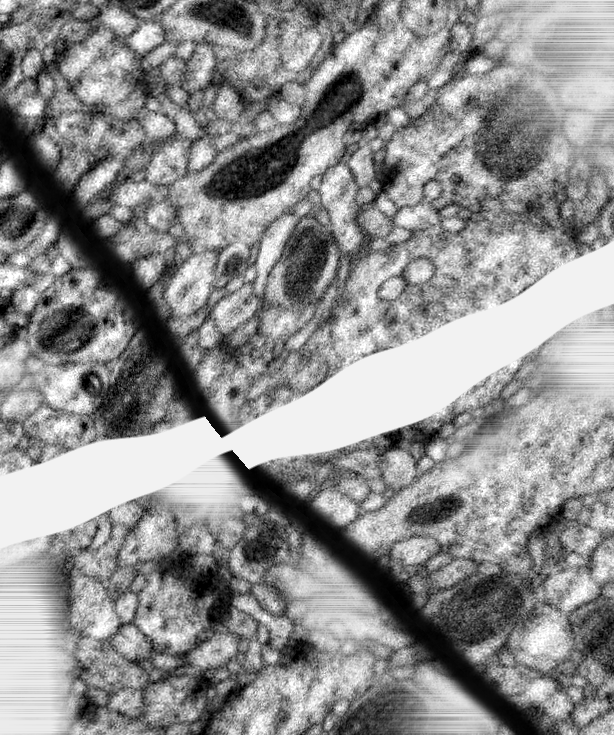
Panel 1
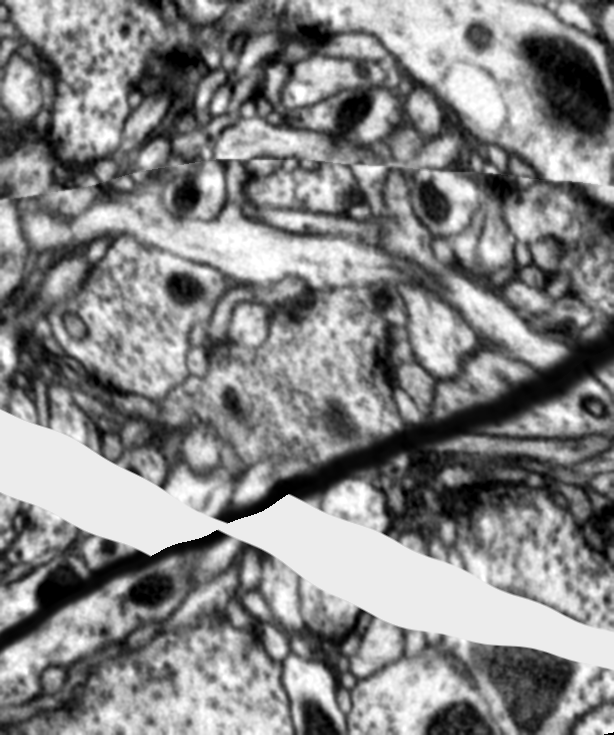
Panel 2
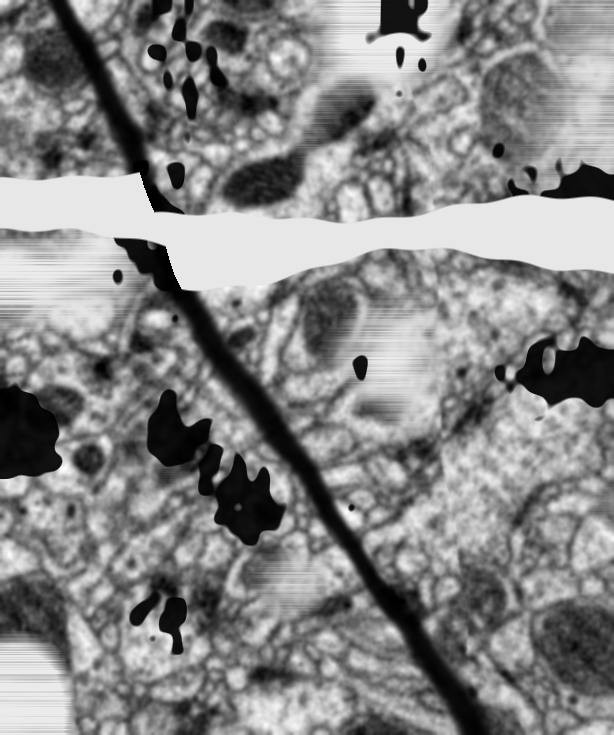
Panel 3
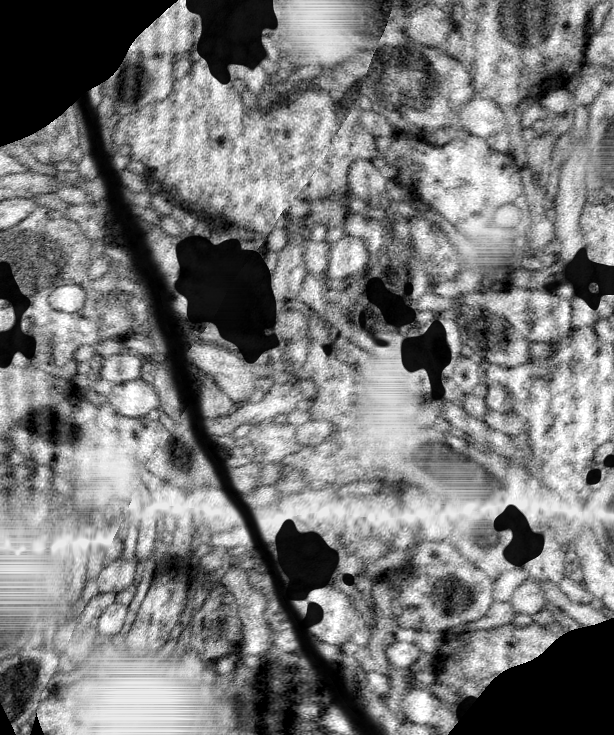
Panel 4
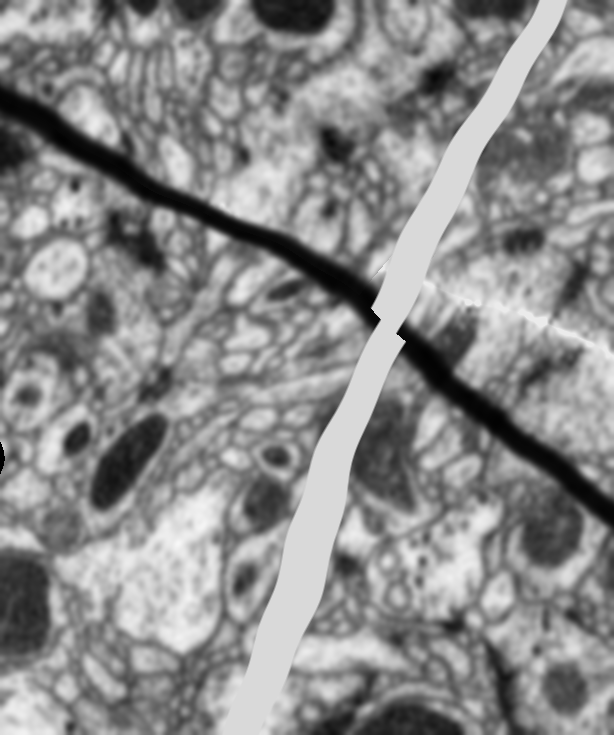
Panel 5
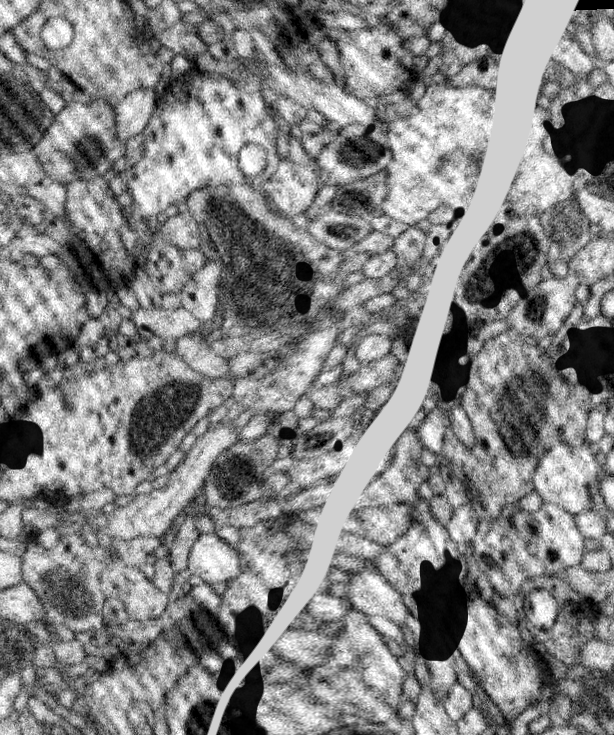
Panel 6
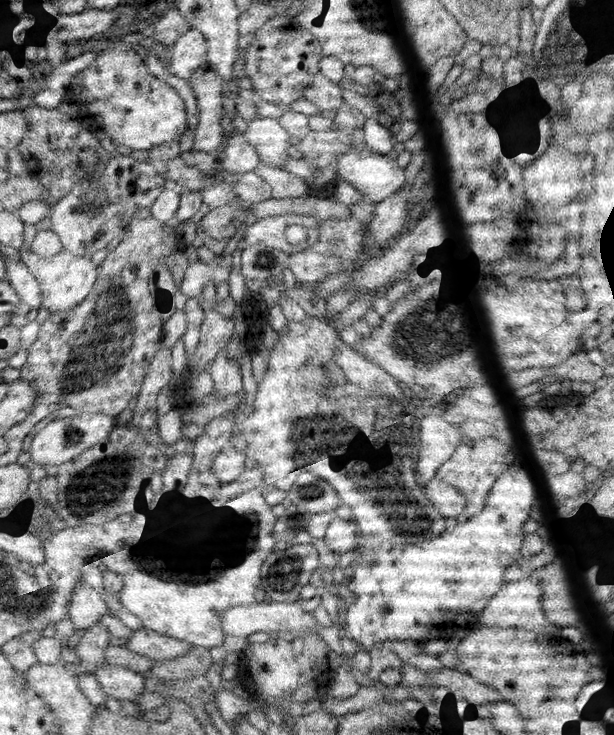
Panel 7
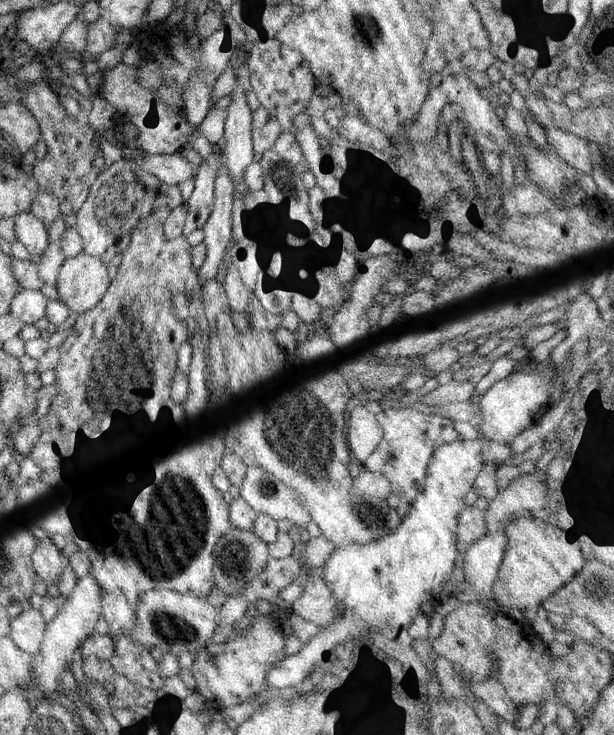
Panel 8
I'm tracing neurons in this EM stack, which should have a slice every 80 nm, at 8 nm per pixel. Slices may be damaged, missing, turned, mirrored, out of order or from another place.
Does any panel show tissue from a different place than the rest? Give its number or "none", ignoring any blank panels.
2

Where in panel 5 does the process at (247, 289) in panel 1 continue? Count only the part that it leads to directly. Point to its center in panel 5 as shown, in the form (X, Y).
(251, 336)

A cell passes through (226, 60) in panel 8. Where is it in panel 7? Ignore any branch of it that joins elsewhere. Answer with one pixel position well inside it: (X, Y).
(189, 54)

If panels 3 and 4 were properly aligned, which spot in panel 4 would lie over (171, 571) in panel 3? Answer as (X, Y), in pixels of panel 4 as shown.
(534, 425)

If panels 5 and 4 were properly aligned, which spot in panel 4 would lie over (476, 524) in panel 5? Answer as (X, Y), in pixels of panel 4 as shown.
(416, 154)

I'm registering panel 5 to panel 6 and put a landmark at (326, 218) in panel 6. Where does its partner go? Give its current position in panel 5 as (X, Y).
(297, 479)

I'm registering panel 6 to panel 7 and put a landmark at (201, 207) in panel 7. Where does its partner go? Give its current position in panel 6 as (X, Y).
(428, 508)

